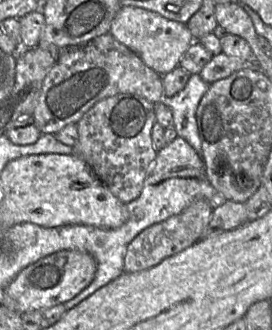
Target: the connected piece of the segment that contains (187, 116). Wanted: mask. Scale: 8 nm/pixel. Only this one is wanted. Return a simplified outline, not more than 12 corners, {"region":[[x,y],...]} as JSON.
{"region":[[192,74],[185,87],[163,99],[174,128],[201,159],[196,122],[210,84]]}

